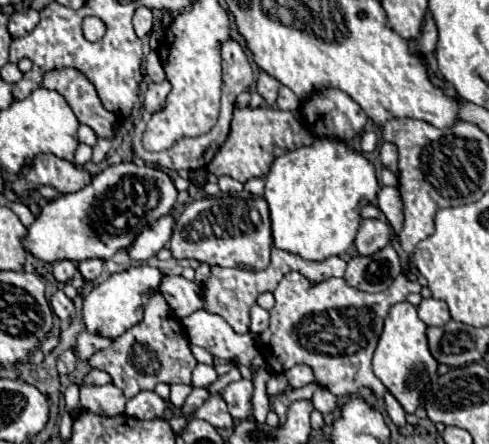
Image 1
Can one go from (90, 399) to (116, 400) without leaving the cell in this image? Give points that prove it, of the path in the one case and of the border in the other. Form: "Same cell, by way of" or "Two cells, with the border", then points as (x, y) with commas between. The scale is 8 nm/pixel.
Same cell, by way of (91, 395)

